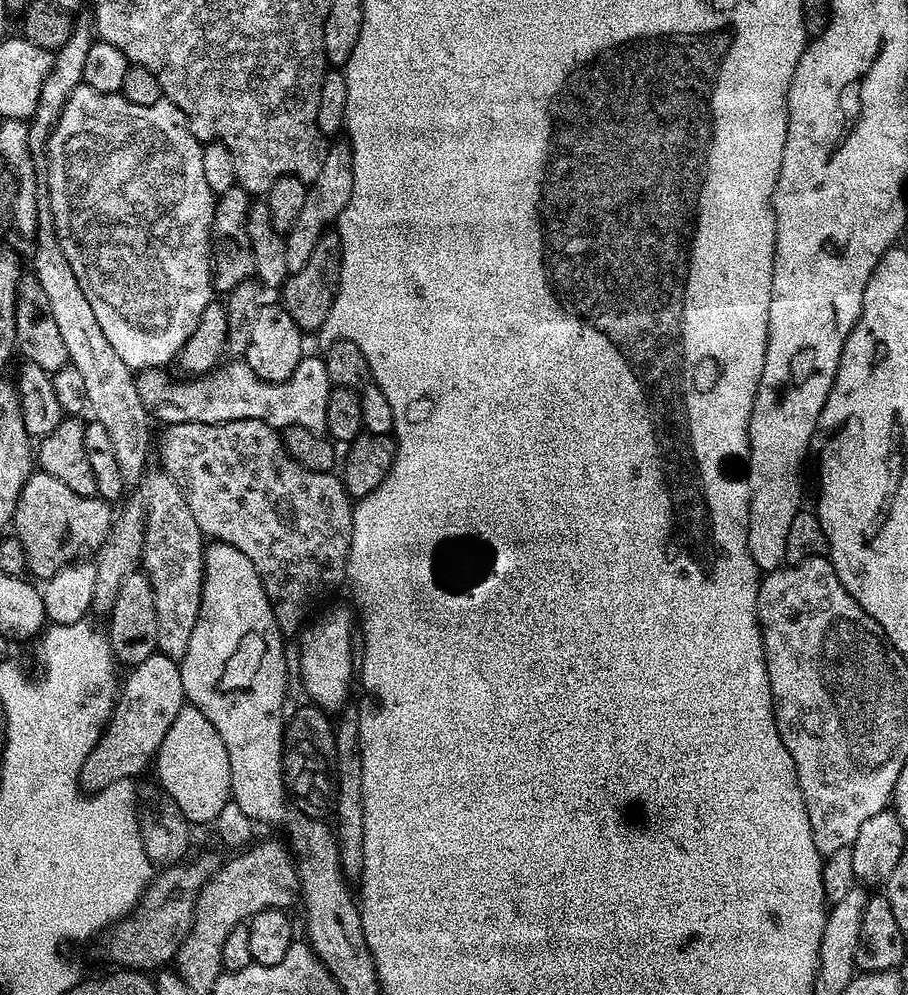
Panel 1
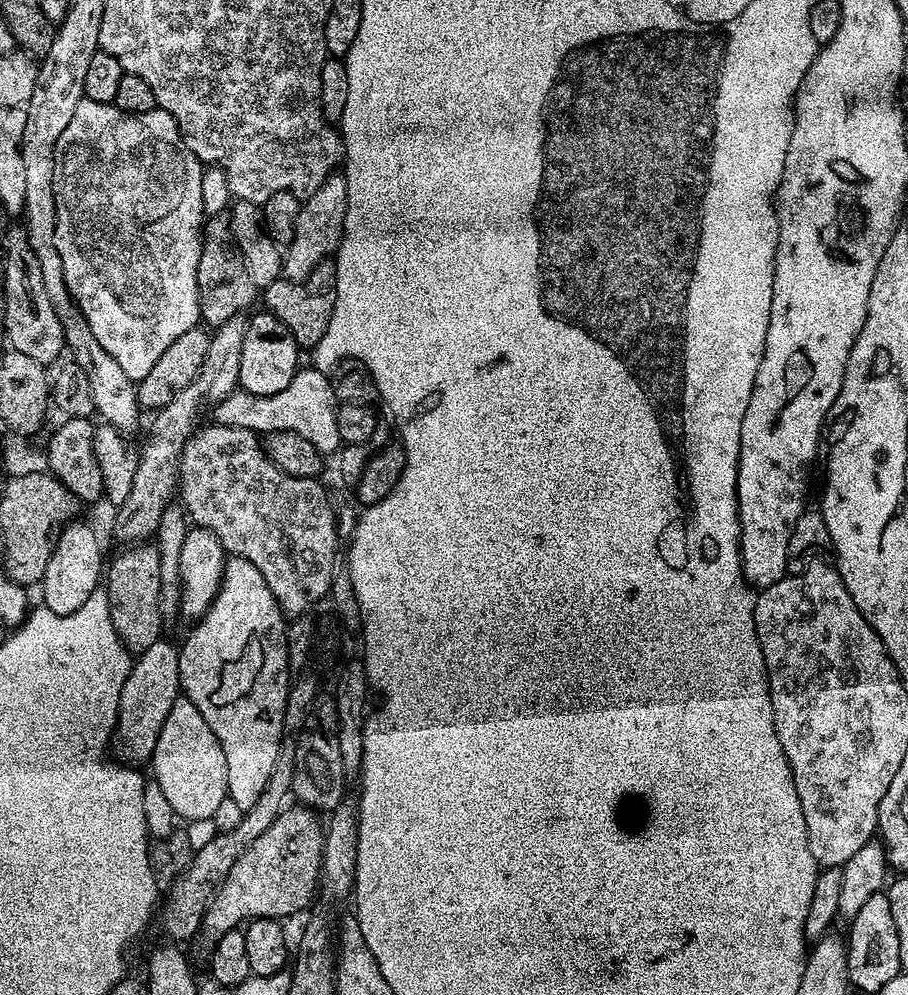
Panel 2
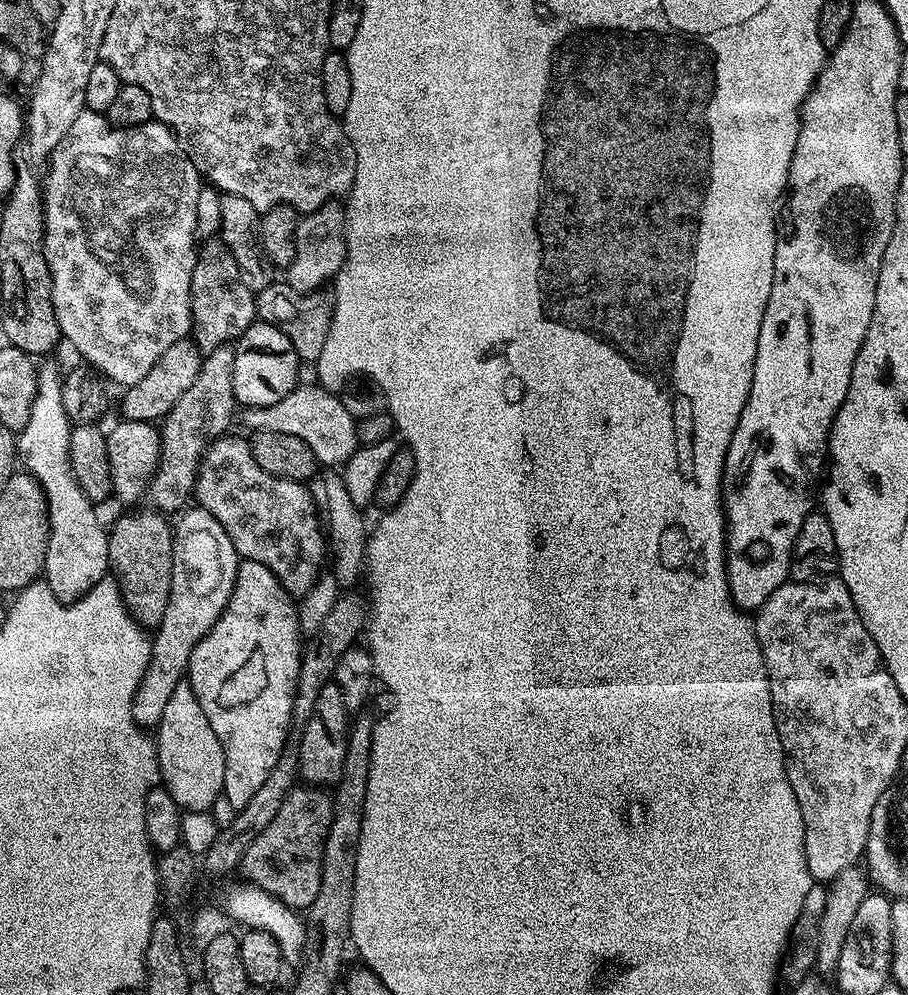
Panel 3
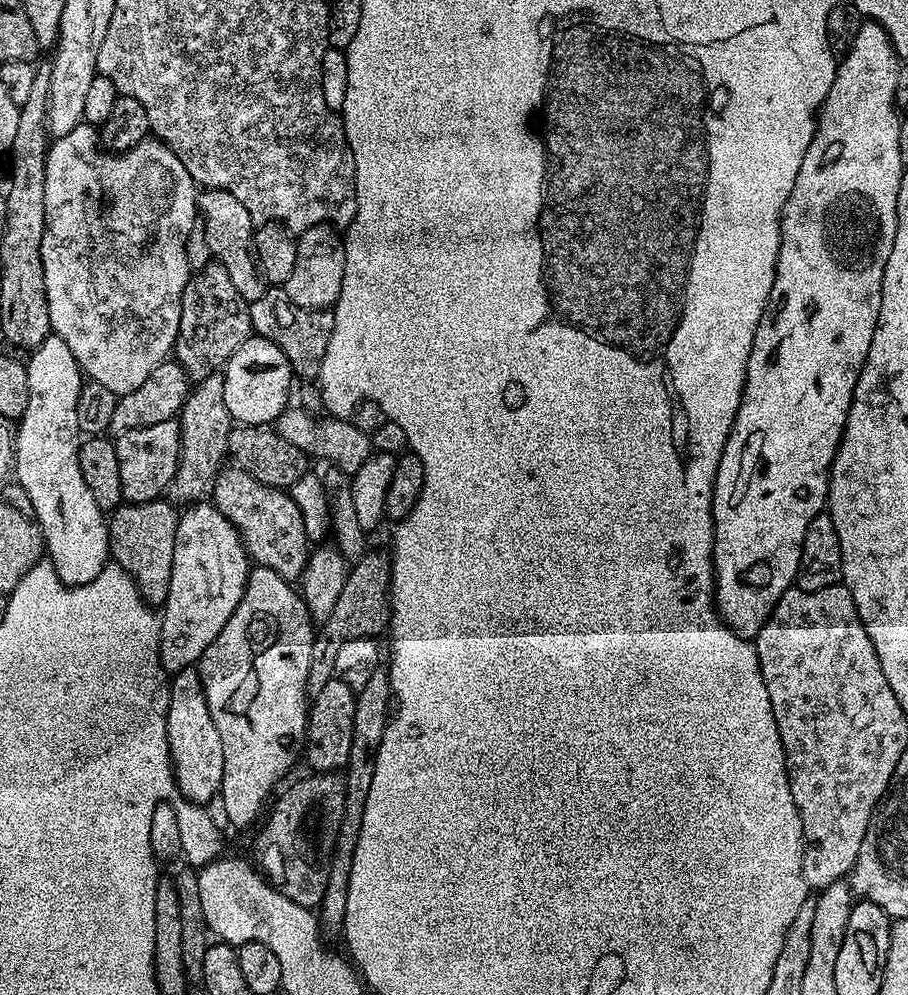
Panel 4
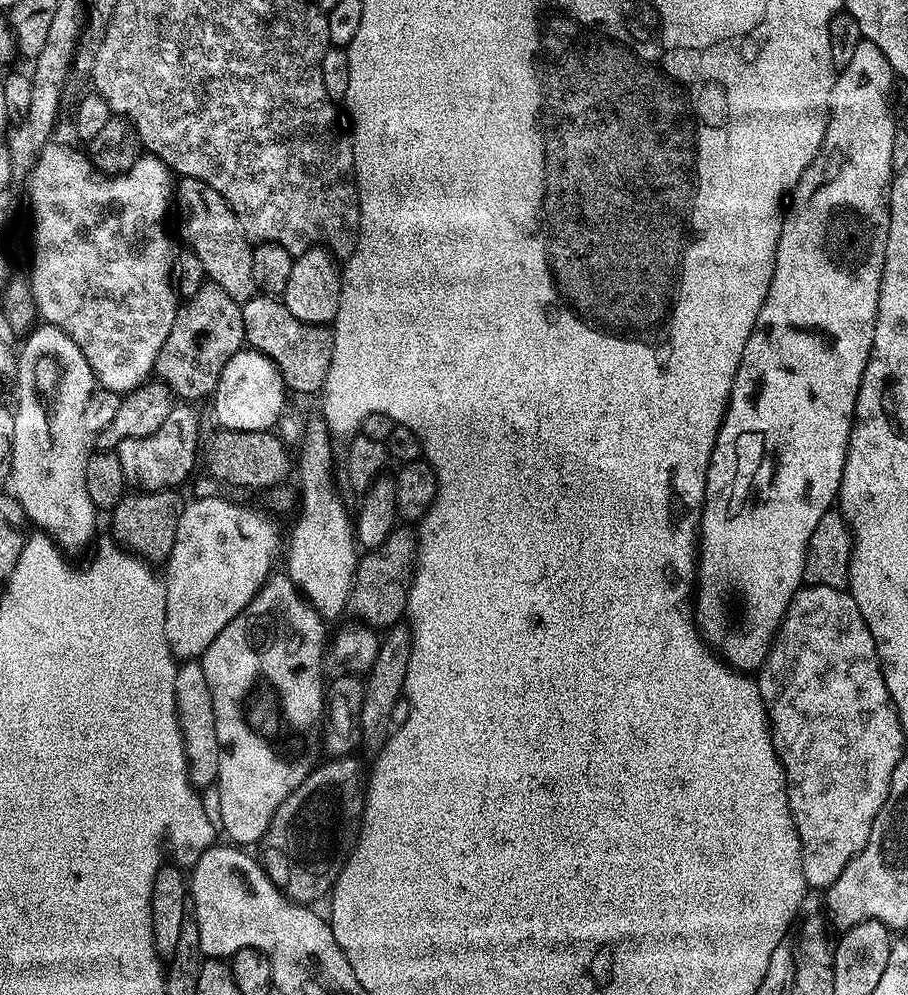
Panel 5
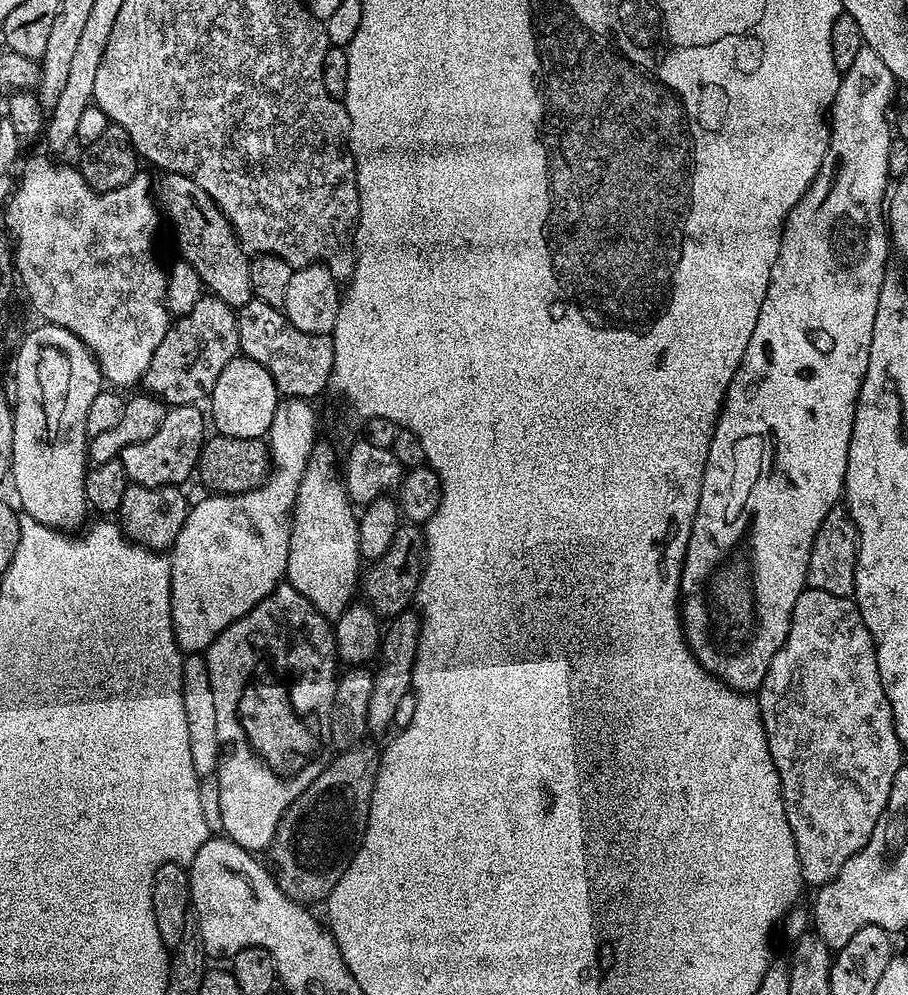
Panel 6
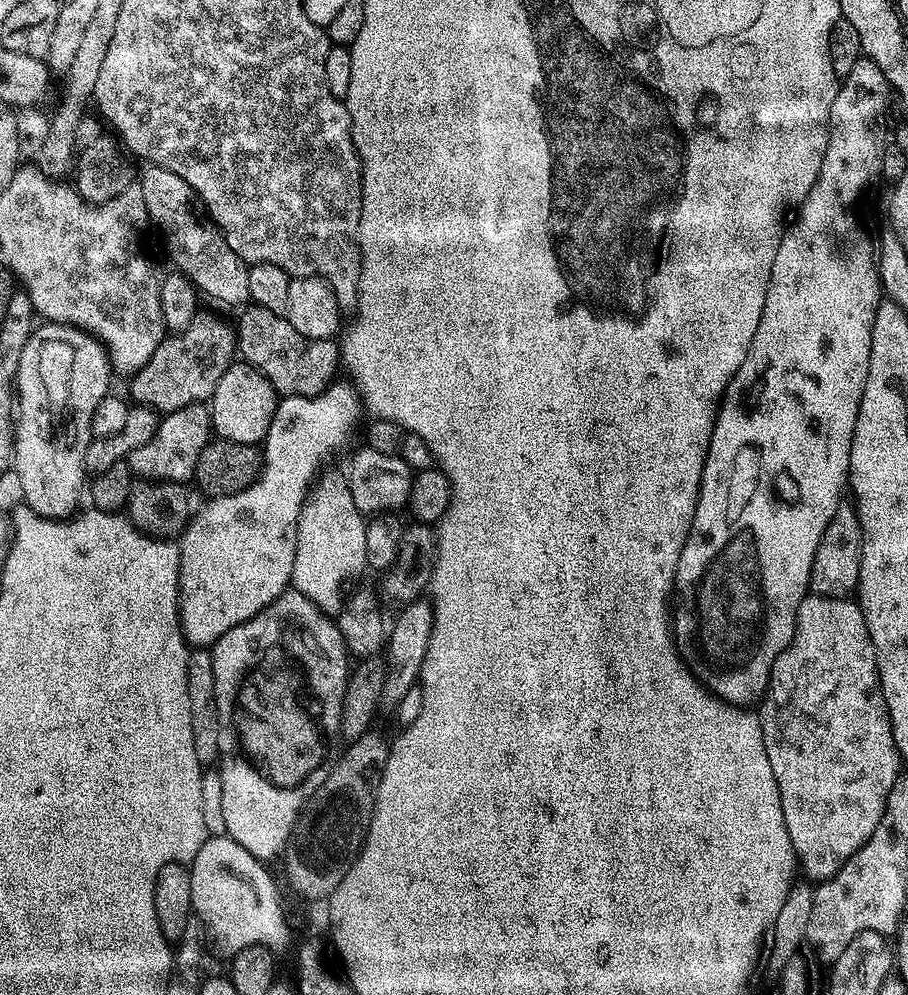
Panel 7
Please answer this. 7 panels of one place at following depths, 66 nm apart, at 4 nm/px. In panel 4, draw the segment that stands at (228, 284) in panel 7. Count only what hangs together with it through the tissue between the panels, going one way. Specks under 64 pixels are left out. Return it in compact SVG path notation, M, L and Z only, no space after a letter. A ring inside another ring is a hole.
M205 187L198 196L198 216L204 227L205 242L212 251L211 259L221 264L226 274L230 274L230 282L234 282L238 294L249 302L262 298L266 281L256 262L254 221L250 210L246 210L246 206L242 206L234 194L221 188Z

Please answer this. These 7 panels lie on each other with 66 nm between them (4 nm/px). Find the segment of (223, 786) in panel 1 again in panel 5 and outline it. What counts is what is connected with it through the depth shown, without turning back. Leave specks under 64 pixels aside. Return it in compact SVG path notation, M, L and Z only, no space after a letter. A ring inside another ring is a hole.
M183 661L176 669L174 680L176 715L180 722L184 750L190 765L190 779L200 790L211 787L217 778L220 765L220 747L216 736L216 719L213 714L213 699L206 684L205 671L199 661Z

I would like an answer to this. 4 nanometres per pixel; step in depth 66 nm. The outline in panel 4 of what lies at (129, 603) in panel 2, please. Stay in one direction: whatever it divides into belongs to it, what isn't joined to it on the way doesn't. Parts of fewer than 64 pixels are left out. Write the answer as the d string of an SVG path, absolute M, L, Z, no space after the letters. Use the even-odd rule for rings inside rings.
M167 498L141 504L124 502L119 508L111 509L107 521L111 559L131 576L145 604L163 605L170 590L170 570L174 566L174 538L180 521L177 505Z

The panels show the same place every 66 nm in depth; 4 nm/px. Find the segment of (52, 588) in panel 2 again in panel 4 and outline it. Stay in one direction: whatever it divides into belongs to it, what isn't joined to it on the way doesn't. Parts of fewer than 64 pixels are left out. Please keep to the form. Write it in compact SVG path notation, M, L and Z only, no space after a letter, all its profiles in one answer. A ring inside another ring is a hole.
M55 334L48 335L29 356L32 356L26 360L29 400L14 432L14 480L30 498L32 514L40 523L40 533L44 535L47 559L54 566L58 578L68 587L77 588L86 582L94 582L110 560L106 512L98 506L94 494L90 494L90 486L86 486L86 478L82 478L80 465L82 433L78 426L78 394L82 373L74 354L70 354L70 346L66 346L66 342Z

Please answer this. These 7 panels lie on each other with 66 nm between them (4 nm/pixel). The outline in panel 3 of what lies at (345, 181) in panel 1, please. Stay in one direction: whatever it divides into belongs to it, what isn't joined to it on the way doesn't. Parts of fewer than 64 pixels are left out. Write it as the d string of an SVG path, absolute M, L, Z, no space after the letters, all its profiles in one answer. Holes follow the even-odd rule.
M336 202L323 204L316 212L305 212L296 225L294 262L286 269L286 283L299 292L319 292L324 283L335 281L346 258L344 208Z

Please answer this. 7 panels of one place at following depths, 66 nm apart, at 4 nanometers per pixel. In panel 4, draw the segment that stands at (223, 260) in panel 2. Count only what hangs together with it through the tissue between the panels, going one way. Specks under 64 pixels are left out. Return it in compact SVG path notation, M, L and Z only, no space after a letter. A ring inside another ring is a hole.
M211 262L204 268L195 269L186 282L186 290L182 290L182 318L178 322L174 359L182 366L189 381L199 382L207 376L217 375L224 365L253 335L254 325L250 322L249 301L238 294L234 282L230 282L230 274L221 264Z

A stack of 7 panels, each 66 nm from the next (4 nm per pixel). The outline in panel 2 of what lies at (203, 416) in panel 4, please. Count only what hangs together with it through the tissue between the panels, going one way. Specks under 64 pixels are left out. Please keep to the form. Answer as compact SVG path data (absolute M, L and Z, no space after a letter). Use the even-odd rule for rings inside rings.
M240 313L234 318L227 319L226 322L220 324L211 333L208 349L206 350L206 358L202 358L202 366L198 370L194 382L190 382L190 386L186 386L186 390L178 393L165 408L159 409L153 415L156 417L153 418L152 425L148 428L148 437L144 440L144 446L140 446L138 450L140 462L138 464L138 470L134 474L134 486L130 486L130 494L126 498L126 502L122 502L115 509L116 521L112 524L112 532L118 539L128 540L124 542L146 542L157 535L159 520L165 507L172 500L170 499L171 496L175 497L178 492L180 455L184 449L185 442L192 437L193 432L196 431L198 425L201 423L200 415L206 410L208 412L209 409L219 404L220 401L225 400L239 385L242 345L243 339L246 336L246 330L248 329L248 321L249 319L243 313Z

